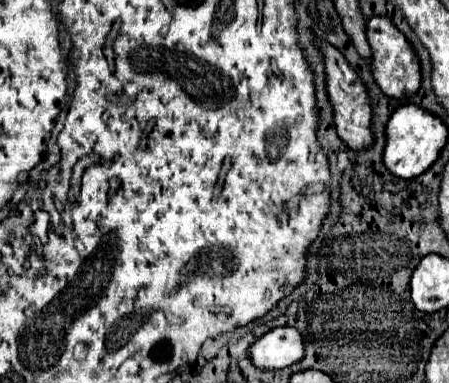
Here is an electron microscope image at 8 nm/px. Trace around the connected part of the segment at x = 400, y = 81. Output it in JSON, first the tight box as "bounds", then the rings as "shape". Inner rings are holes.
{"bounds":[367,17,421,99],"shape":[[[373,17],[367,21],[367,39],[373,49],[371,71],[383,89],[385,95],[393,99],[411,99],[421,87],[421,63],[415,55],[413,45],[405,39],[405,35],[395,27],[389,17]]]}

